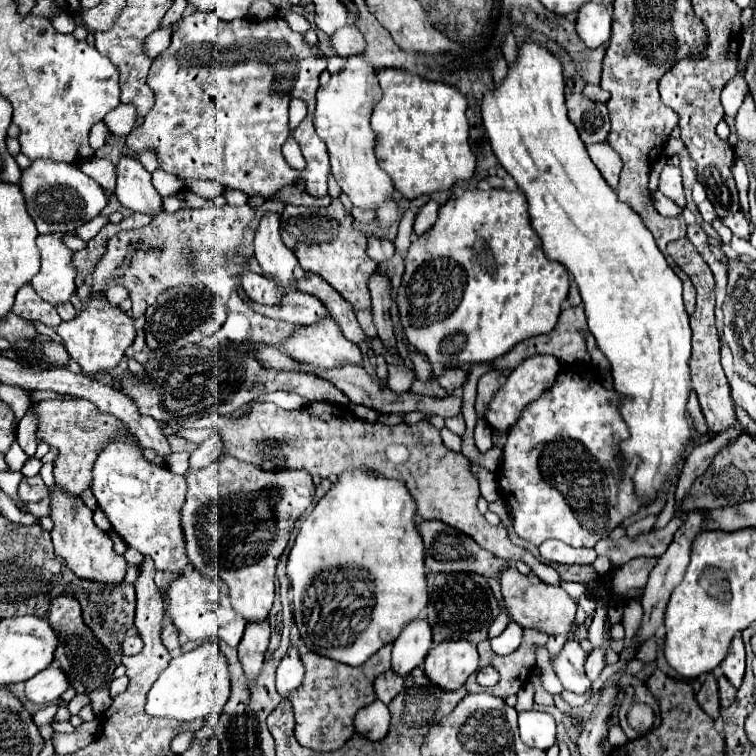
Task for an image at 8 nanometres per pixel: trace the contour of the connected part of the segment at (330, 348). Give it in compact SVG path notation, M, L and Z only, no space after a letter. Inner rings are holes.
M331 315L319 319L315 325L297 327L293 335L283 341L283 347L297 361L327 369L345 363L363 363L359 347L343 337L337 321Z

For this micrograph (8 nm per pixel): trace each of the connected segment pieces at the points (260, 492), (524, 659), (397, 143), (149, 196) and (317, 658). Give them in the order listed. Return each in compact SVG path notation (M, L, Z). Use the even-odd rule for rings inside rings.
M219 455L211 465L187 469L187 495L181 507L185 549L191 565L207 577L223 577L231 587L231 605L247 621L263 621L275 597L275 567L291 529L315 499L309 473L263 473L255 465Z
M525 629L525 637L523 637L523 643L519 645L519 649L511 655L495 655L491 651L491 645L489 641L483 641L477 645L477 651L479 651L479 669L483 669L485 665L493 665L501 679L495 687L481 687L475 683L475 675L471 675L467 679L467 691L469 693L479 693L479 691L485 691L485 693L491 693L495 697L509 697L509 695L515 695L523 683L527 681L529 677L529 669L533 671L535 667L535 651L533 651L533 643L547 643L547 635L541 633L541 631L535 631L535 629Z
M381 69L377 77L383 89L383 99L373 109L371 127L379 135L377 139L379 167L389 173L393 187L405 199L415 199L419 195L431 195L433 191L451 189L453 183L457 181L471 179L475 169L475 157L467 143L469 123L465 117L465 109L467 109L465 97L451 85L425 81L419 75L411 75L401 69Z
M129 155L119 157L115 171L117 171L115 195L125 209L149 215L157 215L159 211L163 211L161 195L151 183L151 173L137 159Z
M391 645L381 647L367 663L359 667L335 663L311 651L305 653L301 659L305 665L303 683L291 693L291 697L287 697L295 711L295 737L303 747L315 751L335 751L355 733L355 713L377 699L373 691L373 679L391 669Z

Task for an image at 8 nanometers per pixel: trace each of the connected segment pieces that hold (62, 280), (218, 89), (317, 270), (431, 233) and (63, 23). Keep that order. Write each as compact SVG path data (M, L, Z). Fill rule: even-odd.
M65 233L39 235L37 245L41 249L41 271L31 279L33 289L41 299L51 305L69 303L75 293L75 267L71 263L73 251L63 241Z
M197 11L183 17L173 27L171 45L151 63L147 77L147 85L155 95L155 105L147 113L145 123L129 133L129 149L133 155L139 155L143 149L155 147L163 171L187 181L213 179L223 187L247 195L261 193L263 197L273 197L281 187L293 185L299 179L307 183L307 193L315 197L327 195L327 177L331 173L329 153L311 121L319 73L325 69L327 61L315 55L319 51L317 47L303 45L279 17L247 23L255 37L245 37L241 19L241 25L233 25L233 45L229 45L227 51L217 51L215 45L211 47L211 63L219 65L219 69L215 69L215 73L211 69L209 75L209 61L205 63L205 59L207 43L211 43L211 19L215 19L213 13ZM267 37L271 37L273 43L267 43ZM275 39L289 39L289 43L279 45ZM267 49L271 49L271 53L283 53L283 61L275 61L275 57L267 59ZM199 57L203 57L203 61L199 61ZM235 69L243 69L243 75L229 77ZM293 97L303 99L309 107L307 117L297 129L289 129L289 101ZM289 137L301 147L307 163L303 171L289 167L281 153Z
M333 199L327 207L285 205L281 215L281 237L307 273L321 275L333 289L341 293L345 301L353 305L355 311L365 311L369 309L367 279L377 269L377 263L367 255L365 233L353 223L355 219L345 211L339 199Z
M467 189L461 197L451 197L441 209L435 201L429 201L419 209L413 231L419 237L405 255L405 273L397 289L397 309L407 343L423 353L431 365L489 363L499 359L499 355L503 357L519 341L545 335L555 327L569 293L569 273L561 263L545 257L541 239L529 223L523 191Z
M61 13L59 17L53 19L53 23L55 23L55 29L59 33L73 33L73 29L75 29L75 21L69 13Z

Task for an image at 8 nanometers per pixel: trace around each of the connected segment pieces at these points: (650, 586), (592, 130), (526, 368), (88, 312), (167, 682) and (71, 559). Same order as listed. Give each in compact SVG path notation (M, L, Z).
M689 513L689 519L687 523L675 533L675 539L673 543L669 545L669 549L659 557L659 563L655 565L655 569L651 571L649 575L649 581L647 581L647 587L645 587L645 593L641 597L641 605L643 605L643 619L641 619L641 627L635 635L635 649L639 649L647 639L651 639L657 629L663 625L663 615L665 615L665 609L667 609L667 603L669 603L669 595L671 591L679 585L679 581L683 579L685 575L685 569L689 565L689 555L691 555L691 543L695 539L695 535L701 531L701 525L703 525L703 517L699 513Z
M569 95L567 111L585 145L603 143L609 133L609 113L603 103L591 101L585 95Z
M535 355L535 357L529 357L527 361L523 361L523 365L519 365L517 369L511 371L507 383L491 399L489 411L487 411L487 423L493 429L499 429L499 431L505 431L507 427L515 425L515 421L519 419L519 413L523 411L523 407L529 405L531 401L535 401L545 389L549 389L555 381L557 373L559 373L559 363L551 355Z
M91 297L89 307L83 309L73 321L61 321L57 333L63 337L65 349L71 355L71 359L79 363L87 377L117 367L119 361L125 357L127 347L135 339L133 319L129 319L119 307L111 305L103 297Z
M205 641L203 645L187 653L173 655L169 665L159 673L157 681L147 693L145 713L149 713L151 717L171 717L177 721L205 719L209 713L219 713L223 709L229 693L231 685L227 659L223 657L215 641Z
M51 489L53 493L53 511L51 519L55 521L55 527L51 531L53 549L55 555L65 561L65 565L79 577L89 581L99 581L107 585L119 585L125 579L127 561L125 557L117 555L113 551L113 543L107 533L103 533L93 523L93 511L83 505L83 501L75 501L75 497L63 497L59 489Z

